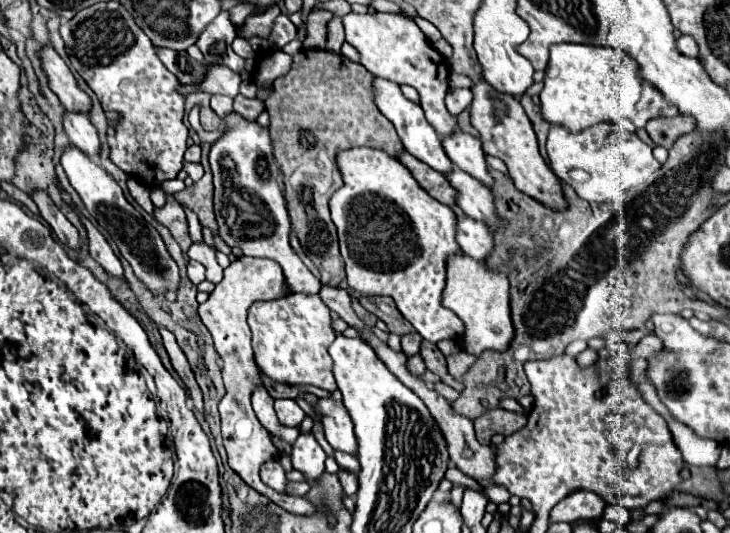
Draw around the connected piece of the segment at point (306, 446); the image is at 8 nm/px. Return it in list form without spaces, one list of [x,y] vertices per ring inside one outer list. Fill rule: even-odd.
[[[300,432],[298,440],[292,446],[292,464],[296,470],[304,472],[312,482],[324,472],[326,452],[320,448],[312,432]]]

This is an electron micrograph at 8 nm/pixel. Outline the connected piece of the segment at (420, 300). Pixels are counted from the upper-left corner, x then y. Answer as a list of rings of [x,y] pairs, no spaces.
[[[350,148],[338,154],[338,166],[342,170],[342,188],[338,188],[330,200],[332,220],[338,228],[340,252],[346,264],[348,286],[362,296],[392,296],[402,316],[418,330],[424,340],[462,340],[462,320],[442,306],[442,292],[446,286],[446,262],[452,256],[462,254],[456,242],[458,218],[452,208],[434,200],[410,174],[400,160],[388,156],[376,148]]]

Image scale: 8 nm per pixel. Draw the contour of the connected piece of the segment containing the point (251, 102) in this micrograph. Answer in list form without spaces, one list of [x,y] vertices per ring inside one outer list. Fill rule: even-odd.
[[[238,94],[234,98],[234,110],[238,114],[242,114],[246,120],[256,120],[258,114],[264,110],[264,102],[258,98],[246,98],[246,96]]]

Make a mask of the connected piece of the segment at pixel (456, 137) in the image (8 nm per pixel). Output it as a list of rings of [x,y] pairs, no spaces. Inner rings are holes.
[[[458,130],[452,136],[442,138],[442,144],[444,144],[448,158],[454,162],[454,166],[468,172],[472,178],[478,178],[478,182],[482,182],[484,186],[490,188],[492,178],[490,178],[490,170],[486,166],[482,142],[478,138]]]

